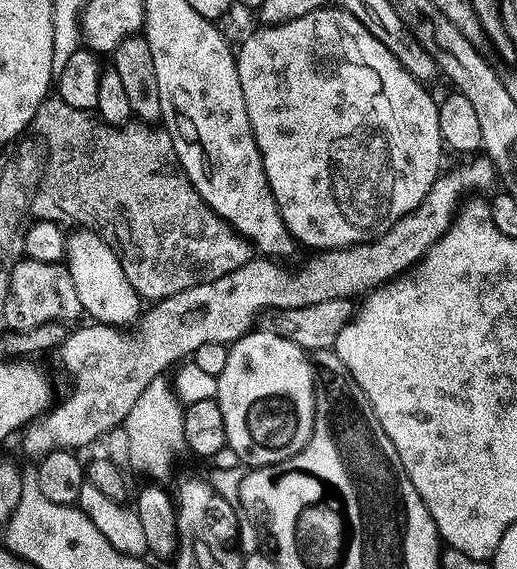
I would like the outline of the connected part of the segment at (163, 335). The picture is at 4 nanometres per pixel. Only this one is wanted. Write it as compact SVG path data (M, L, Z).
M487 157L475 158L474 162L458 168L456 171L447 170L445 173L439 175L438 180L432 185L432 189L428 193L428 197L424 197L422 204L415 209L412 213L408 213L408 217L404 217L400 221L396 221L396 225L392 225L392 229L388 229L388 233L384 233L379 239L374 239L370 243L361 243L355 247L344 247L341 251L324 251L315 254L315 259L310 259L303 265L299 271L285 271L281 262L275 261L270 257L254 257L251 258L249 263L246 263L240 269L236 269L236 273L228 273L228 277L220 277L214 283L205 283L204 285L196 285L192 289L188 289L184 293L176 293L176 297L168 297L162 303L155 303L143 314L142 318L138 320L136 326L133 328L132 333L128 334L125 330L116 327L104 327L101 325L89 325L90 327L82 327L78 332L76 330L70 333L67 339L64 341L60 348L60 355L62 355L62 367L68 374L74 378L74 392L63 401L62 404L55 406L46 412L44 416L35 420L28 427L25 428L24 434L21 436L22 447L30 455L38 455L37 457L45 457L50 454L51 451L72 451L77 452L78 447L82 449L89 449L94 441L98 438L108 434L110 430L121 428L126 422L126 418L135 408L137 402L143 402L144 396L151 390L150 386L165 373L169 367L172 369L177 368L183 361L189 360L196 353L196 349L201 349L204 345L233 345L242 340L245 335L251 334L255 330L256 324L259 322L260 316L267 311L280 311L290 309L302 309L304 306L319 305L321 302L336 301L337 299L351 299L357 300L357 295L361 297L369 296L371 293L400 279L408 272L411 272L423 259L426 258L428 252L430 252L434 246L440 242L448 233L448 229L454 223L454 218L457 217L460 208L471 197L481 196L482 191L490 190L494 183L496 185L498 176L497 171L491 160Z

